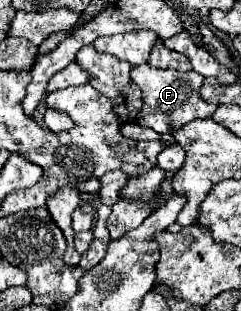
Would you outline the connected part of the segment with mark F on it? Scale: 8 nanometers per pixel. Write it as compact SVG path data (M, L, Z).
M144 63L144 65L132 67L130 79L142 91L142 107L138 111L136 123L140 123L142 127L150 127L156 133L174 133L174 129L180 129L182 125L190 123L194 119L212 117L216 111L216 105L206 103L198 97L198 89L202 87L204 77L194 71L174 73L172 69L162 71L162 69L154 69Z

